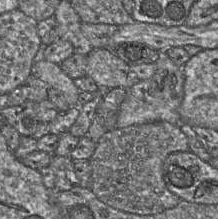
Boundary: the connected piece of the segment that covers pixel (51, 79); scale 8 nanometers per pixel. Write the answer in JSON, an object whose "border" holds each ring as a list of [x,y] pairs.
{"border":[[[43,59],[33,64],[31,74],[43,81],[49,88],[61,91],[70,107],[78,105],[78,96],[81,91],[59,64]]]}

